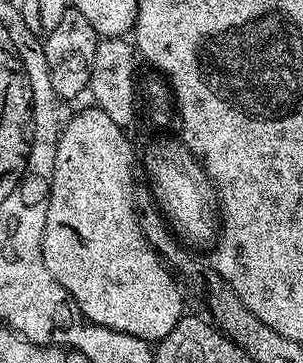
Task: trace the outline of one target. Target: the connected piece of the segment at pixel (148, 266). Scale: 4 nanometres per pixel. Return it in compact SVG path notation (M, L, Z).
M89 108L80 110L67 125L65 122L58 135L42 240L44 267L48 267L52 279L68 291L89 324L157 343L163 341L184 316L182 293L174 282L175 274L140 231L138 211L134 207L134 149L126 138L127 130L112 123L104 111Z

